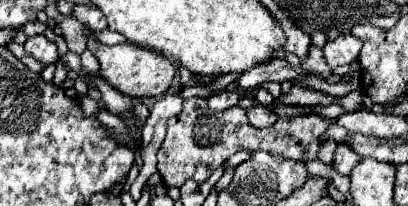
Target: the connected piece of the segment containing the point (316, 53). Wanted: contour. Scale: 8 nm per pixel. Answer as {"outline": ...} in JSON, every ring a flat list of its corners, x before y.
{"outline":[[312,46,312,52,308,54,308,60,302,60,302,70,310,72,310,74,316,74,316,76,322,76,322,78,332,76,332,70,328,68,328,64,324,60,322,50,314,48,314,46]]}

